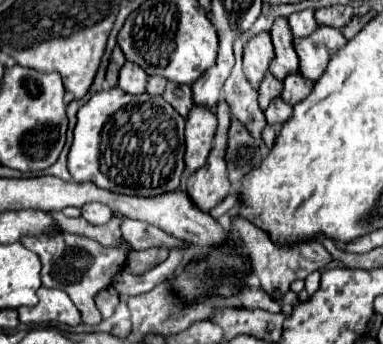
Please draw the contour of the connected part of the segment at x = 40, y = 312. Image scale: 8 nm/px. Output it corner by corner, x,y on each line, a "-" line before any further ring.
41,287
37,291
39,303
35,307
21,307
19,321
21,323
65,323
65,325
79,325
81,315
69,295
61,289
45,289

